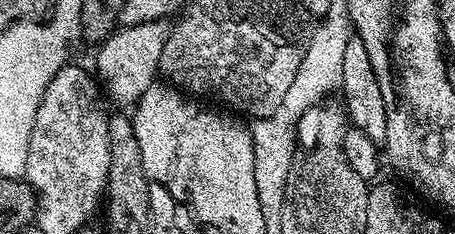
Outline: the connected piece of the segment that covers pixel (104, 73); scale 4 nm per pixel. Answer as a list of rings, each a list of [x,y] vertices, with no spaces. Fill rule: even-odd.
[[[167,20],[142,22],[134,26],[121,26],[112,32],[111,37],[99,46],[96,57],[96,77],[103,89],[120,103],[135,104],[142,93],[155,82],[159,72],[162,49],[165,48],[166,37],[170,30]]]

